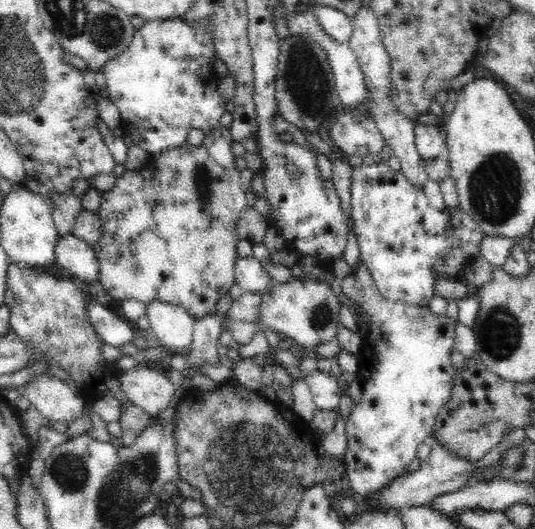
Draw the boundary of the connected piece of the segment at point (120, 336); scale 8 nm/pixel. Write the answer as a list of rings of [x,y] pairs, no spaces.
[[[91,300],[86,304],[86,313],[93,330],[111,346],[119,348],[135,337],[128,322],[108,307]]]

